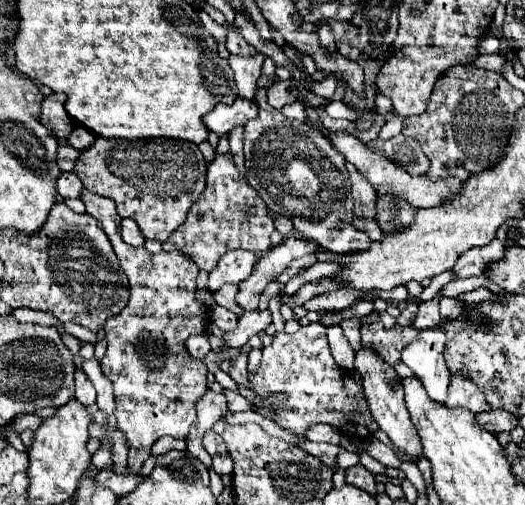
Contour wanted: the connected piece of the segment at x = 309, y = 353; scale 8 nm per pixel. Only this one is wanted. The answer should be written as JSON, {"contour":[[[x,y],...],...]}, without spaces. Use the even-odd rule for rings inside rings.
{"contour":[[[311,322],[307,326],[301,326],[299,332],[287,334],[287,332],[277,332],[273,336],[273,342],[269,346],[263,346],[263,358],[261,364],[255,372],[249,372],[249,390],[255,392],[257,400],[251,400],[253,408],[257,414],[263,418],[273,420],[281,430],[287,430],[299,440],[307,440],[307,430],[313,428],[315,424],[329,424],[337,428],[341,434],[347,436],[357,436],[357,438],[369,438],[375,432],[379,432],[379,424],[371,418],[369,404],[365,402],[363,386],[353,378],[353,372],[343,370],[337,366],[337,362],[331,356],[325,326],[321,322]],[[267,394],[285,394],[285,400],[279,404],[269,404],[265,402]]]}

